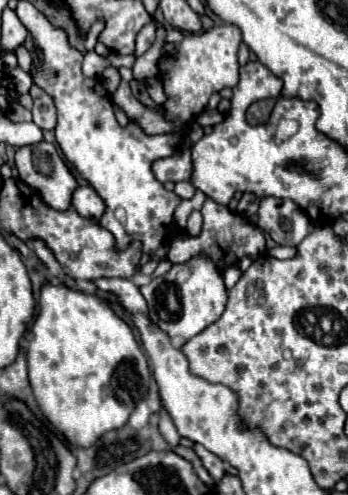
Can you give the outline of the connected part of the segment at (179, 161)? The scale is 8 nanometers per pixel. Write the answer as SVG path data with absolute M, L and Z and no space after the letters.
M178 150L170 158L156 160L152 166L156 178L160 182L180 182L180 180L190 180L192 178L192 158L190 150Z

